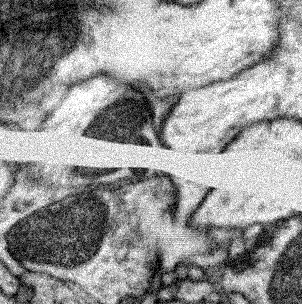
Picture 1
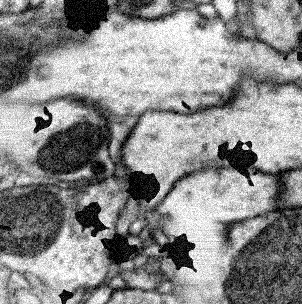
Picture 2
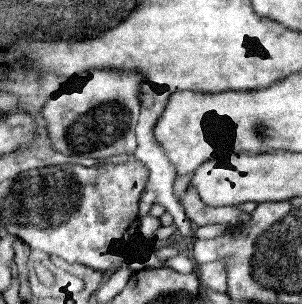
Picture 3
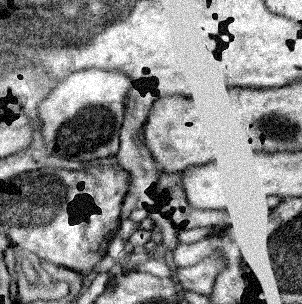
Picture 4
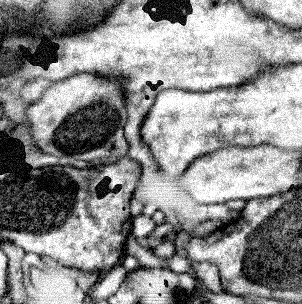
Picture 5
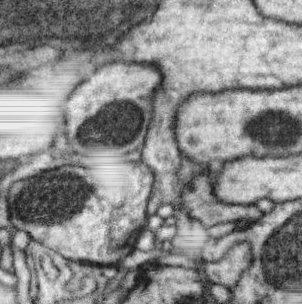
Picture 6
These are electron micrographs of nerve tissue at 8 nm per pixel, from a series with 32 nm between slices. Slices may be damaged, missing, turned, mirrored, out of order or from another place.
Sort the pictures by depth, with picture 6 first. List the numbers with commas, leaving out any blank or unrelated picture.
6, 4, 3, 5, 2, 1

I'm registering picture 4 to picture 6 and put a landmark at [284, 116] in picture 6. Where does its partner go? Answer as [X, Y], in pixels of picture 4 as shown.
[287, 115]

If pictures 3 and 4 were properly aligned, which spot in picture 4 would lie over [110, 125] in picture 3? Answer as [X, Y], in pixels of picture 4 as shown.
[95, 129]

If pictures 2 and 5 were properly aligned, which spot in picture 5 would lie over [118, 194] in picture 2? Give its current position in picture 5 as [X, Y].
[133, 173]

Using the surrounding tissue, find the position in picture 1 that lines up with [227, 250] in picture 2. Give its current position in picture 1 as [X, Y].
[269, 251]

